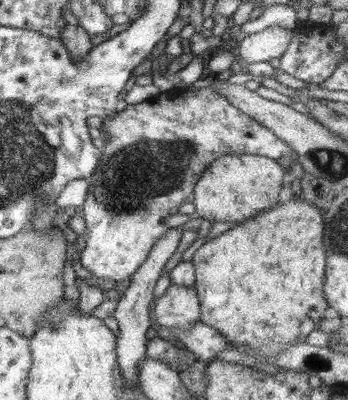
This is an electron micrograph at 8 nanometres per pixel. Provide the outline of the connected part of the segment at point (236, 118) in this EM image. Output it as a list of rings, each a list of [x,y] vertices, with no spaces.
[[[193,88],[188,92],[175,89],[177,92],[177,98],[152,98],[148,101],[141,102],[140,104],[128,105],[124,110],[119,111],[115,117],[105,117],[103,119],[103,127],[101,131],[108,131],[111,136],[110,143],[105,145],[105,150],[102,152],[99,165],[95,169],[95,173],[90,176],[89,194],[83,201],[83,204],[78,208],[83,214],[86,222],[86,234],[85,234],[85,248],[80,253],[80,261],[83,268],[86,268],[91,272],[95,278],[103,278],[103,280],[113,280],[113,282],[121,282],[125,278],[129,278],[148,257],[153,245],[161,238],[165,232],[168,231],[166,225],[164,225],[165,218],[171,216],[171,214],[177,214],[180,206],[192,196],[195,185],[201,175],[205,173],[205,169],[209,167],[209,164],[217,159],[221,159],[227,155],[243,155],[249,154],[253,156],[263,156],[267,159],[275,160],[275,163],[279,163],[283,169],[291,169],[293,163],[299,162],[299,156],[295,154],[295,151],[285,142],[281,140],[273,131],[270,131],[266,126],[259,124],[259,121],[247,116],[244,112],[241,112],[233,104],[229,103],[227,99],[221,97],[221,95],[215,93],[211,88],[199,88],[199,90]]]

